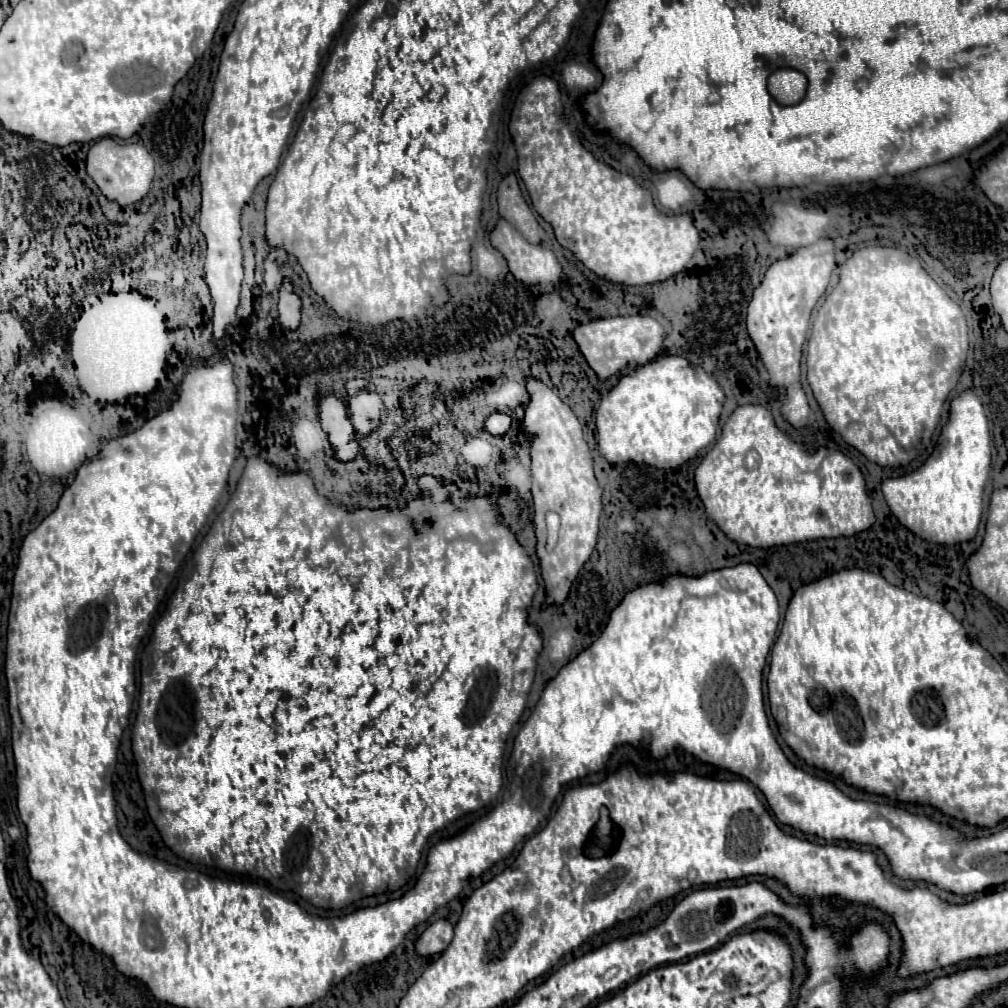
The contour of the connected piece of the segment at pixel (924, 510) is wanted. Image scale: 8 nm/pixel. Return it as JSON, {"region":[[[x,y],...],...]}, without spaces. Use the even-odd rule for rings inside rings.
{"region":[[[967,389],[951,399],[949,421],[941,433],[933,452],[919,469],[901,477],[891,477],[881,483],[885,501],[891,513],[919,537],[955,545],[975,537],[981,521],[981,497],[989,477],[991,449],[989,449],[989,427],[981,399],[973,389]]]}

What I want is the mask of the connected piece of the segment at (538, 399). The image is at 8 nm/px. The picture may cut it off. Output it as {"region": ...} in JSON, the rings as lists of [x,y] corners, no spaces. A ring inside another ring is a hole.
{"region":[[[527,379],[527,389],[531,393],[531,401],[525,407],[525,421],[523,429],[529,435],[535,435],[531,441],[531,473],[533,473],[533,505],[535,505],[535,535],[537,535],[537,555],[541,559],[541,571],[543,579],[547,583],[547,603],[563,603],[567,599],[567,593],[571,589],[571,583],[575,581],[579,569],[583,563],[591,557],[595,543],[597,543],[597,525],[601,515],[601,487],[593,473],[593,459],[591,451],[583,439],[581,423],[549,387],[545,387],[537,379]],[[555,511],[561,515],[561,529],[559,529],[559,541],[553,551],[545,549],[545,513]]]}

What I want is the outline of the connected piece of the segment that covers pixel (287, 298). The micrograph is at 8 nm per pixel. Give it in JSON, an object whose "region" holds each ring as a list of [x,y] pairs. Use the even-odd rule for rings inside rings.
{"region":[[[289,281],[283,283],[279,293],[279,323],[287,329],[297,329],[301,323],[301,299],[293,293]]]}

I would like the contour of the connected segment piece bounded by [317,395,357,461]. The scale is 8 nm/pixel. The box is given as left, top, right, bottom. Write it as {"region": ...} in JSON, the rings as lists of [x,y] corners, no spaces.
{"region":[[[337,397],[319,399],[319,421],[325,429],[331,445],[335,447],[335,457],[349,461],[357,455],[357,445],[353,441],[353,425],[345,415],[345,407]]]}

